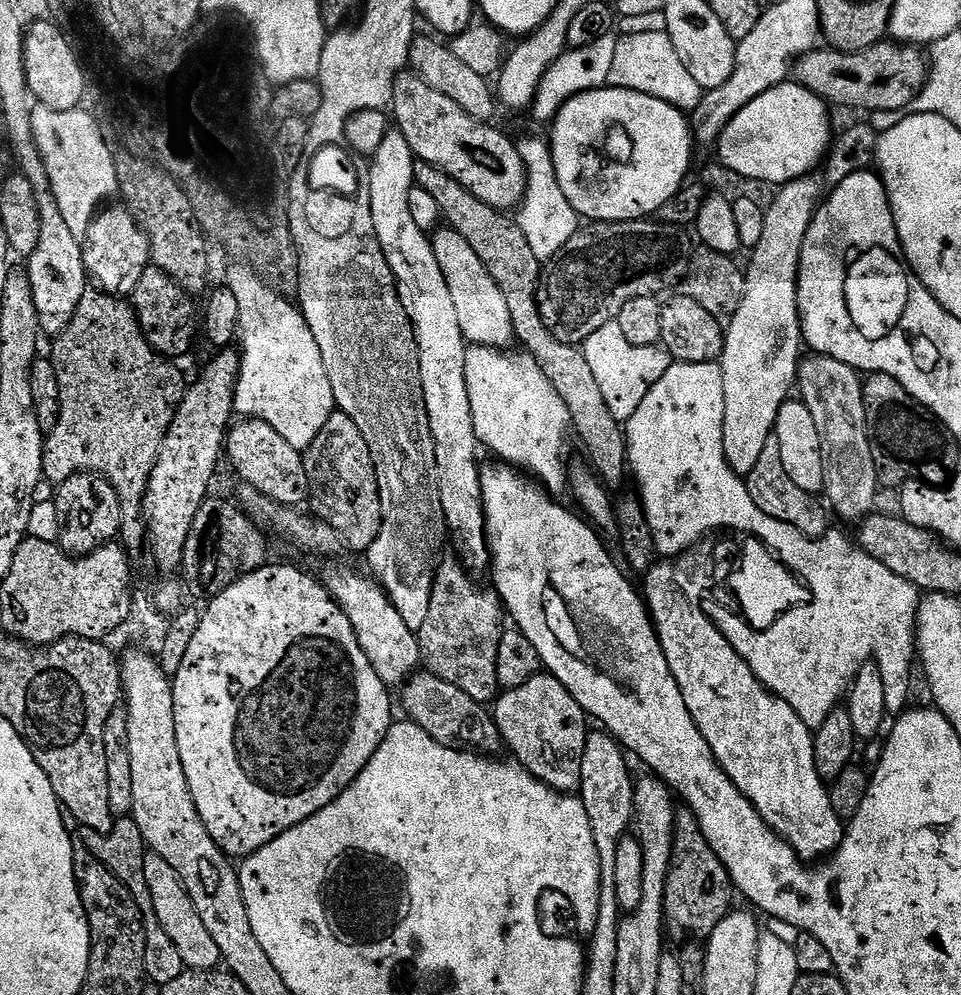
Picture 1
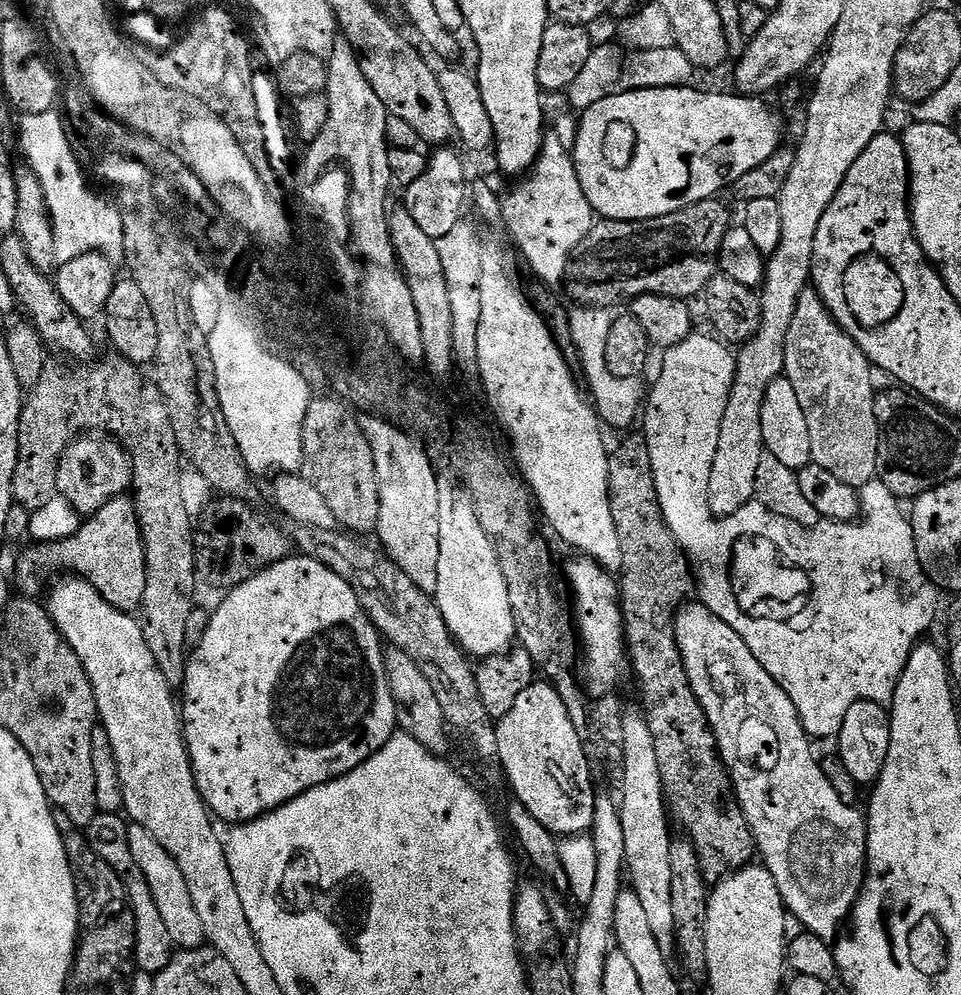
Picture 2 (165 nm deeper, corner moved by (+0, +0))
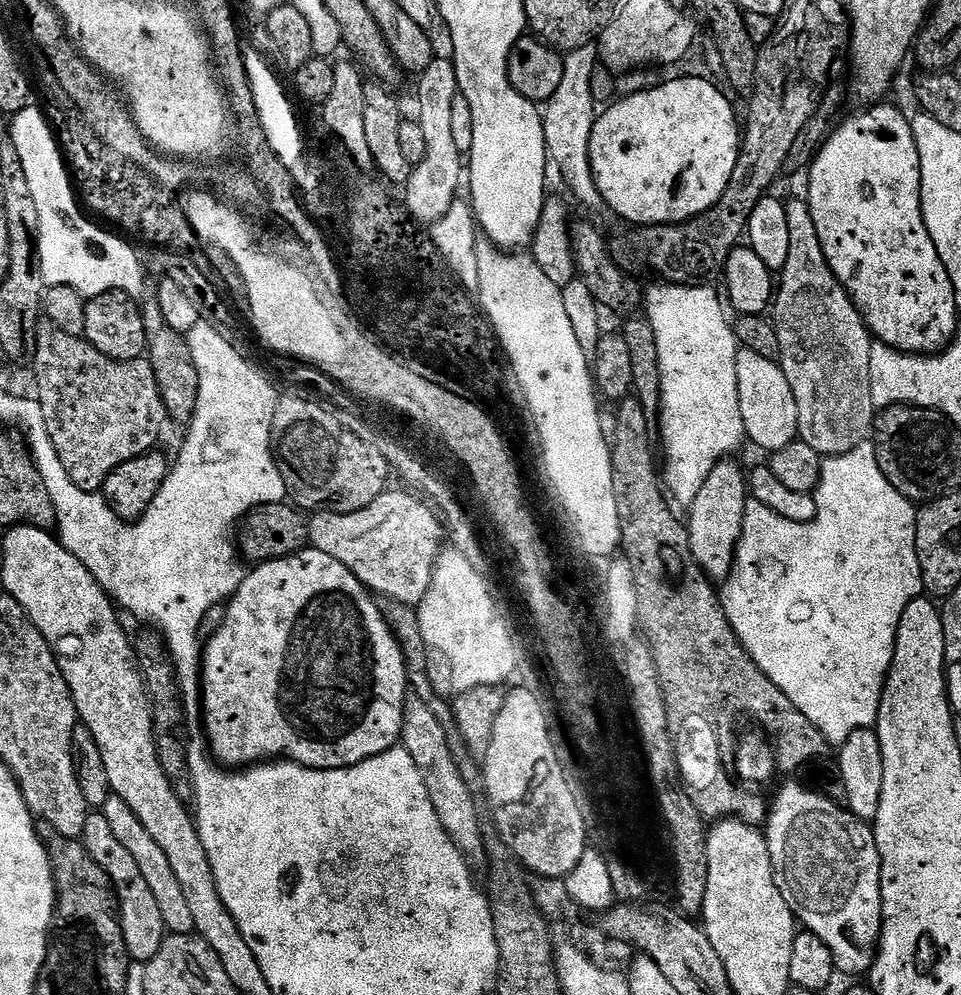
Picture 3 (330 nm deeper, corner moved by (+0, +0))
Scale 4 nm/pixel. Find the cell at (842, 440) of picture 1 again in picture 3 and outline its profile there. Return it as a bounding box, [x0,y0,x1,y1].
[774,199,878,458]

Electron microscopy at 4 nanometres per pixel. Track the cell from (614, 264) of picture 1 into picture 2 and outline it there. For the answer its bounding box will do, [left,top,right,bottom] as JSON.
[562,198,734,310]

